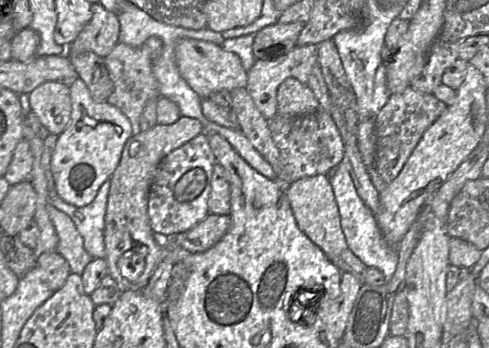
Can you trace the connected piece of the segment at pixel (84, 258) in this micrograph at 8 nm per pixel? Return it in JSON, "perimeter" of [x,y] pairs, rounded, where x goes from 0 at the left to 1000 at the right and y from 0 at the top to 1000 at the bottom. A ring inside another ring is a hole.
{"perimeter":[[[102,580],[96,603],[119,678],[115,721],[135,744],[145,782],[166,790],[190,739],[176,721],[170,684],[145,626]]]}

